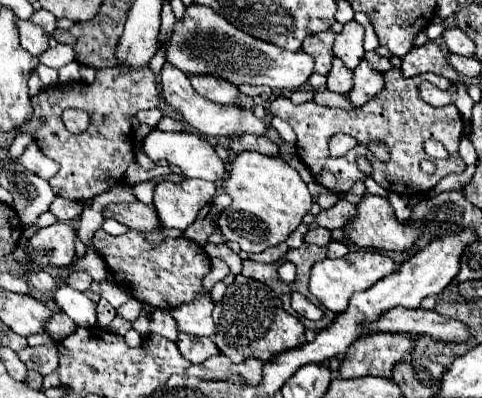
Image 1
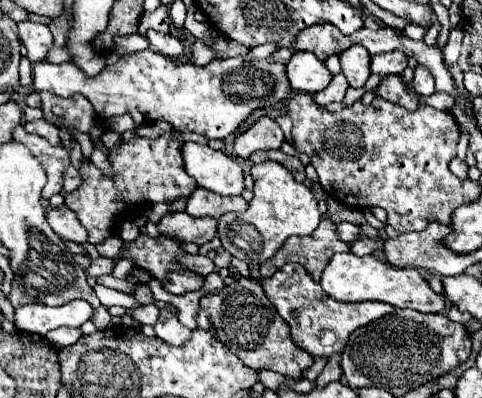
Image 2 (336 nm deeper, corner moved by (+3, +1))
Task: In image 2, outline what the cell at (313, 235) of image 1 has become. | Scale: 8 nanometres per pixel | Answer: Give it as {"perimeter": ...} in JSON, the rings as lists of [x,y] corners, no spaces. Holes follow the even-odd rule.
{"perimeter":[[[338,223],[338,233],[340,233],[340,239],[346,241],[346,243],[352,243],[360,237],[360,227],[354,225],[354,223]]]}

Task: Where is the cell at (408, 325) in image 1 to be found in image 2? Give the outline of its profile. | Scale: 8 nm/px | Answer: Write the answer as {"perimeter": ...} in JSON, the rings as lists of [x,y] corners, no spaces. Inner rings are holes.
{"perimeter":[[[286,263],[276,275],[268,279],[260,279],[260,285],[270,299],[270,303],[276,307],[280,317],[290,325],[290,337],[292,341],[310,353],[312,357],[332,357],[332,353],[340,353],[348,341],[348,335],[368,325],[388,313],[394,311],[388,303],[342,303],[328,293],[324,293],[322,285],[310,277],[310,273],[296,263]]]}

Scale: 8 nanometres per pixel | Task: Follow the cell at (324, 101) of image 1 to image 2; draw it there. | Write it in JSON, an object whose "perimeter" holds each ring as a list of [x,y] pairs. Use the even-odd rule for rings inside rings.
{"perimeter":[[[398,75],[386,77],[386,79],[378,85],[378,95],[380,95],[382,99],[388,99],[388,101],[392,101],[392,103],[402,105],[406,111],[416,111],[416,109],[420,107],[418,97],[412,95],[412,93],[404,87],[404,83],[402,83],[402,79],[400,79]]]}

